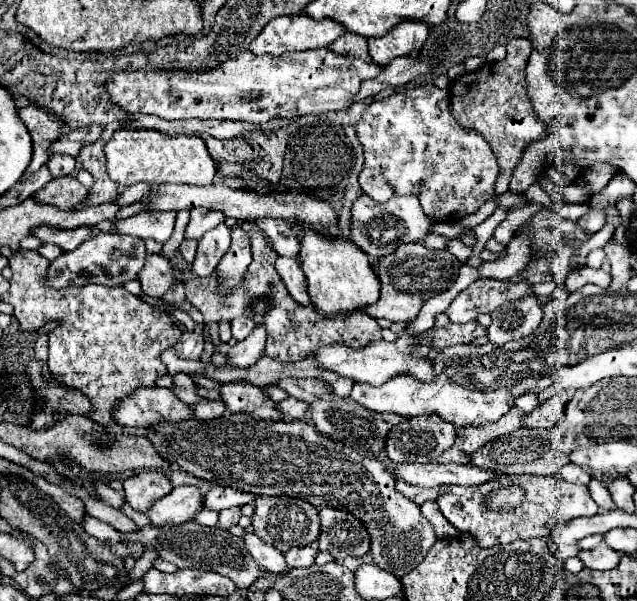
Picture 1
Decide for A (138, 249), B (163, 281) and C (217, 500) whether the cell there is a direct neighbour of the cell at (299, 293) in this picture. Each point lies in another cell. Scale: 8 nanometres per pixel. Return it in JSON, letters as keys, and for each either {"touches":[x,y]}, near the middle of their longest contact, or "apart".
{"A":"apart","B":"apart","C":"apart"}

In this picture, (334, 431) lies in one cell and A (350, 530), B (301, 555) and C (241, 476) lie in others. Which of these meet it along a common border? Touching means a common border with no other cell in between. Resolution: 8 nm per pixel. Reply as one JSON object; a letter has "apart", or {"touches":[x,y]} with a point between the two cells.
{"A":"apart","B":"apart","C":{"touches":[341,443]}}

